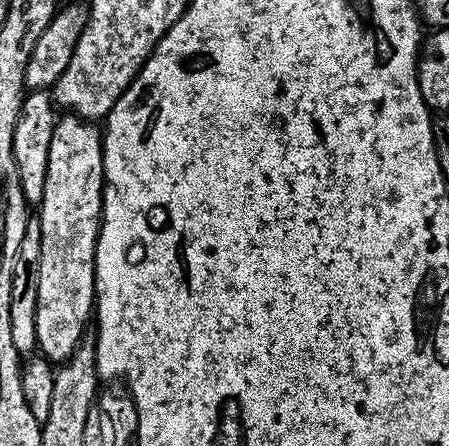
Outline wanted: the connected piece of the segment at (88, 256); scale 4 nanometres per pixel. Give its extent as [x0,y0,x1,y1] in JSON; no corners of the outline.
[35,114,105,362]

